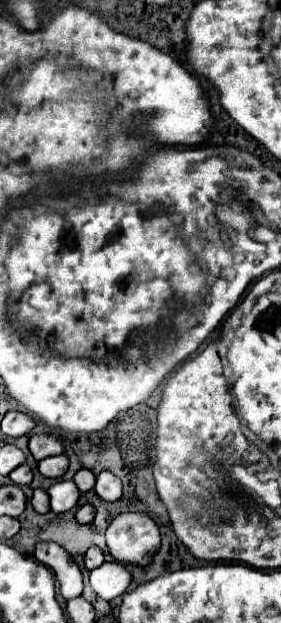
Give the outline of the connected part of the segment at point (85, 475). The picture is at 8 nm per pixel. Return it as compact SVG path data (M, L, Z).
M80 469L80 471L74 475L74 483L78 485L78 489L80 489L82 493L90 491L90 489L94 487L94 481L96 481L96 477L94 477L94 473L92 473L90 469Z

